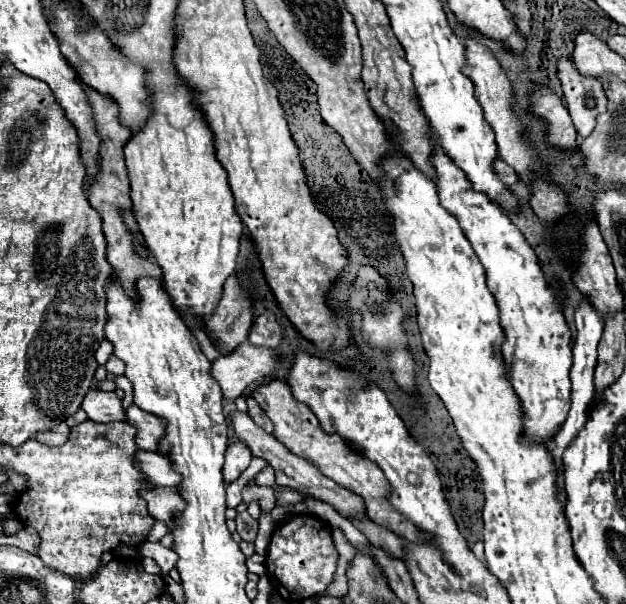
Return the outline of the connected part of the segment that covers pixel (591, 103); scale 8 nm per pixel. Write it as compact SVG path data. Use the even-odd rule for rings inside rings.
M571 58L557 60L557 78L577 134L587 138L595 126L595 118L607 108L607 96L601 80L579 74Z

